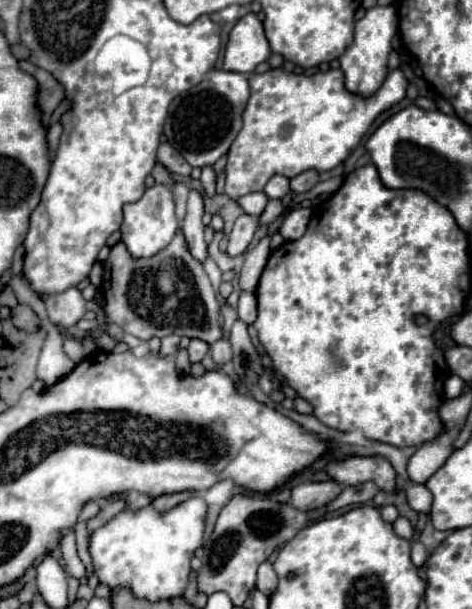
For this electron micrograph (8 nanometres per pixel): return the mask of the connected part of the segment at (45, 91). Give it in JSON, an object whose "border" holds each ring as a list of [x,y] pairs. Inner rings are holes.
{"border":[[[28,60],[20,62],[20,68],[28,74],[32,74],[38,84],[40,84],[40,96],[38,96],[38,104],[44,112],[44,126],[48,124],[50,114],[56,110],[56,106],[62,102],[64,98],[64,88],[60,86],[60,82],[56,82],[56,78],[52,78],[52,74],[48,74],[46,70],[40,70],[38,66],[34,66]]]}

